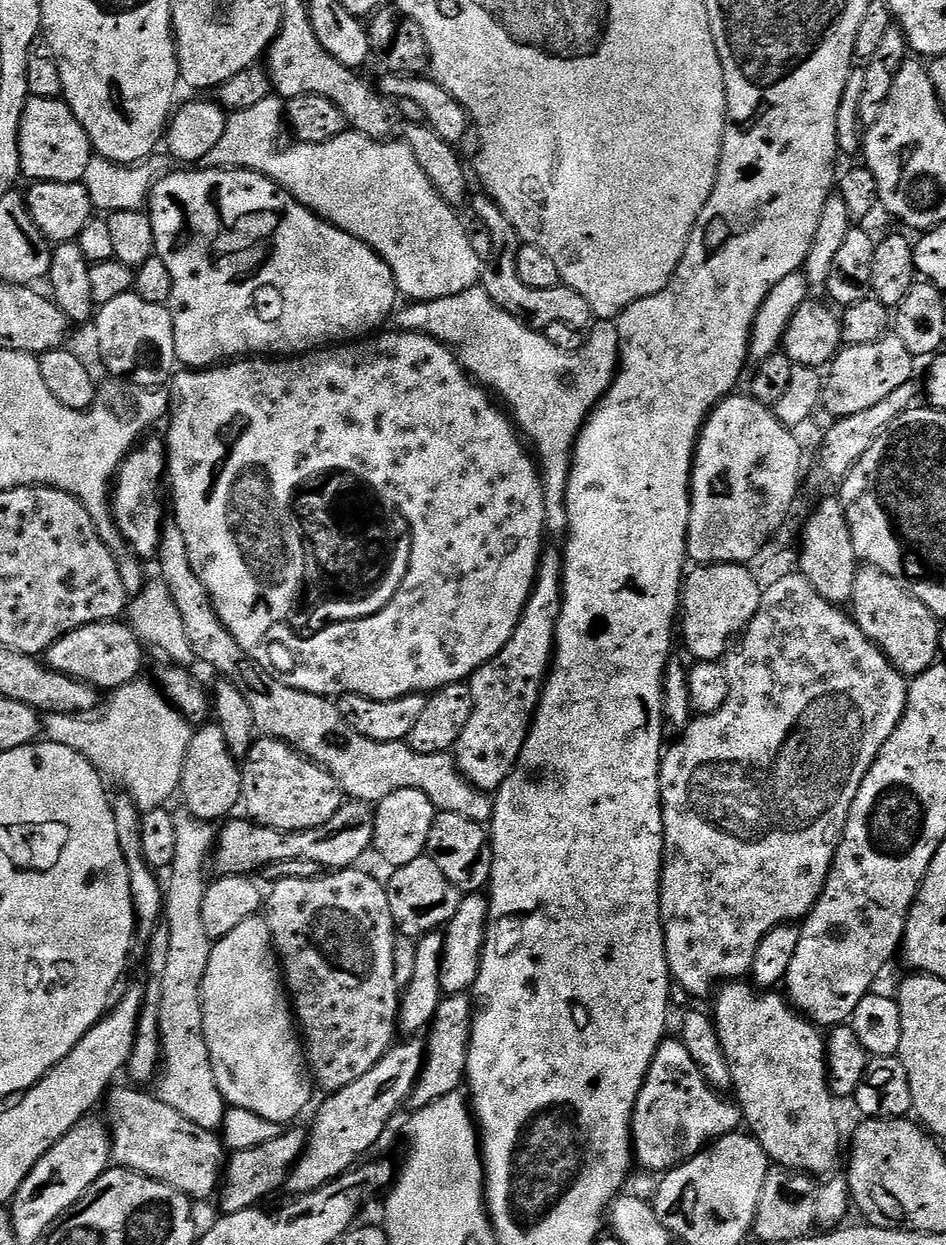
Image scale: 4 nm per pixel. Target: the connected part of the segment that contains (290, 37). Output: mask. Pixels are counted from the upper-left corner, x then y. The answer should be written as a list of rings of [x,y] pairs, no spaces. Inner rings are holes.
[[[307,15],[300,16],[297,20],[285,19],[279,35],[276,36],[275,42],[272,43],[271,48],[266,53],[266,71],[272,80],[272,86],[277,97],[279,95],[284,96],[285,101],[297,100],[300,96],[330,98],[330,102],[334,102],[334,106],[338,106],[338,110],[342,110],[342,114],[347,118],[349,125],[361,136],[368,136],[371,140],[381,142],[387,141],[391,137],[388,136],[392,132],[392,116],[388,113],[389,101],[373,85],[372,89],[360,77],[361,73],[357,69],[347,68],[345,64],[338,62],[338,58],[334,58],[327,50],[321,48],[316,37],[316,31],[312,28],[312,21]]]

